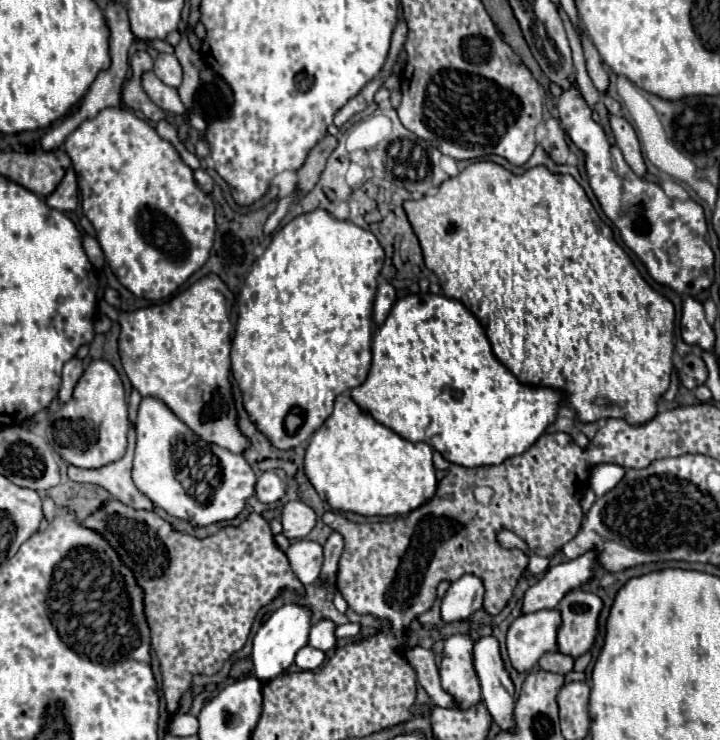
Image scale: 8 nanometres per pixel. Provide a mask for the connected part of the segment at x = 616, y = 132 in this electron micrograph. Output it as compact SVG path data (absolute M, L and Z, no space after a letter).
M613 114L609 116L609 126L611 126L611 132L617 140L617 148L621 150L625 162L631 166L631 170L635 174L643 176L647 170L645 170L639 140L637 140L637 134L635 134L633 126L623 116L613 116Z

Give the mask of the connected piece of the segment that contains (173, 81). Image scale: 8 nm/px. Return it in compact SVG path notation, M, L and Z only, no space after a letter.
M159 54L155 60L155 66L153 66L153 72L167 86L177 88L181 84L183 72L181 72L181 64L175 58L175 54Z

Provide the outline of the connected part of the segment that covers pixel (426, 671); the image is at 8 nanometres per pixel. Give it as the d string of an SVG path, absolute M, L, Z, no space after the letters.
M413 648L413 650L409 650L407 658L409 658L411 666L415 668L417 682L427 690L427 694L431 696L431 700L437 706L441 706L441 708L457 708L459 706L459 702L441 688L439 670L437 670L437 664L435 664L433 650Z

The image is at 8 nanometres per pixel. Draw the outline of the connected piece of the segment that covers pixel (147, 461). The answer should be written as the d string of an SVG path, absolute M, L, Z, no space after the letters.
M155 396L141 398L135 428L137 428L137 446L135 446L135 458L133 458L133 482L153 504L161 506L171 516L193 522L195 526L207 526L219 520L233 520L247 504L247 498L253 496L257 478L251 466L247 464L247 460L241 454L233 454L217 444L209 444L201 440L159 398Z

